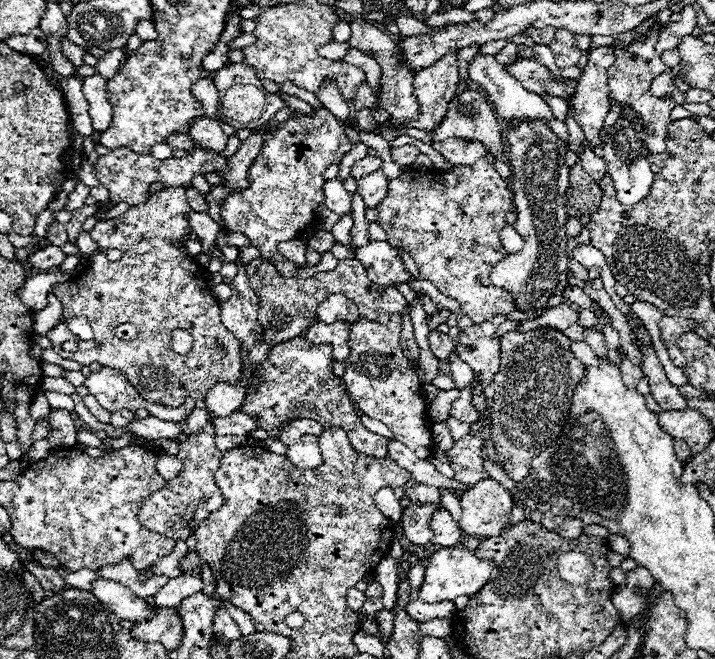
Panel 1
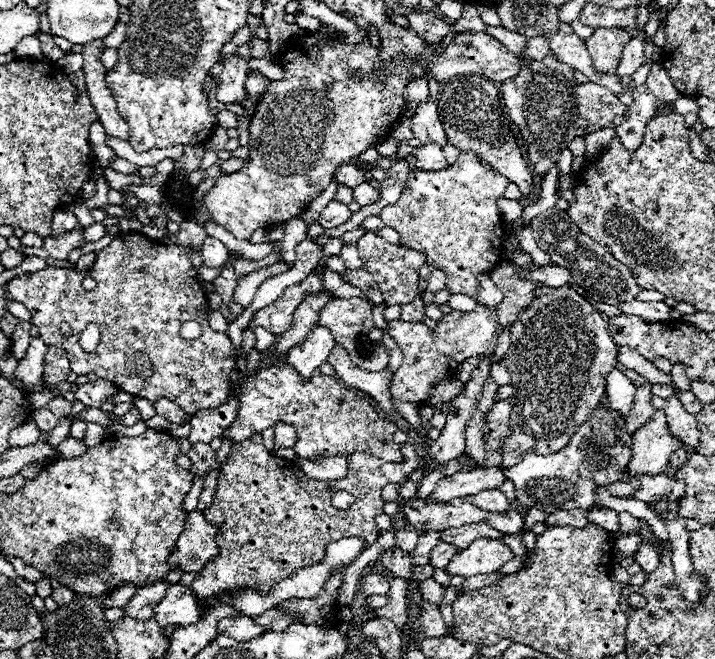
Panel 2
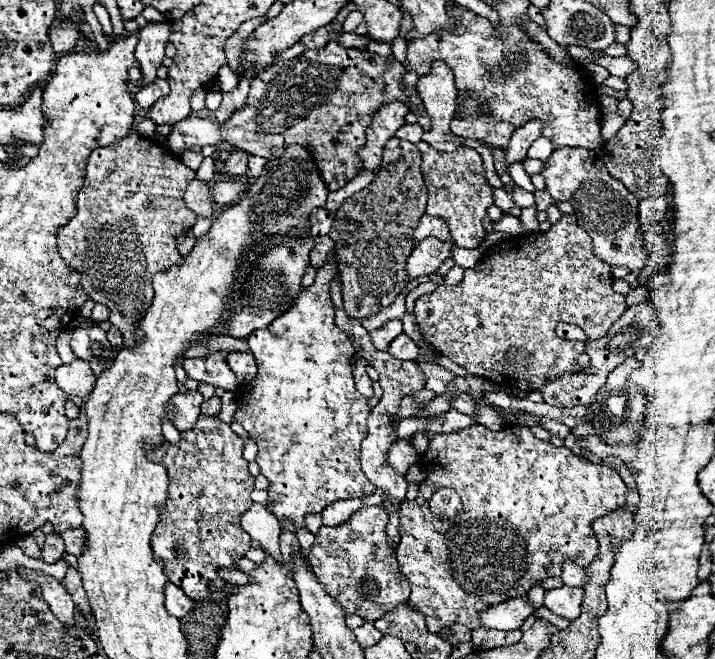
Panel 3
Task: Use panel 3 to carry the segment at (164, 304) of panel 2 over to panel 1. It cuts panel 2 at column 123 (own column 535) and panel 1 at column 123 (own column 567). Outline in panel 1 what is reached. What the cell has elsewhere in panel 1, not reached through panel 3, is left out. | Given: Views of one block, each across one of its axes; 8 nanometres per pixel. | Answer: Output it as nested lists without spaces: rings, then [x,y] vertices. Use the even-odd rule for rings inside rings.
[[[170,186],[168,190],[160,190],[154,196],[150,196],[148,202],[144,202],[142,206],[130,208],[126,214],[122,214],[118,218],[98,222],[90,230],[92,240],[98,244],[98,252],[88,256],[88,264],[80,276],[72,278],[64,284],[58,282],[52,286],[52,294],[62,302],[64,314],[62,314],[62,320],[58,322],[58,326],[54,326],[54,330],[50,330],[50,334],[46,334],[48,340],[52,342],[54,352],[60,354],[62,358],[72,358],[80,366],[90,366],[92,362],[98,362],[102,366],[122,370],[122,374],[126,374],[128,382],[138,390],[138,394],[142,394],[142,398],[170,406],[170,408],[178,408],[180,404],[184,404],[184,398],[188,398],[188,396],[194,400],[204,400],[212,386],[216,386],[218,382],[234,384],[234,382],[238,382],[240,372],[242,372],[240,342],[220,322],[220,304],[212,296],[212,288],[208,284],[204,268],[198,266],[196,262],[192,262],[190,258],[186,258],[182,254],[182,250],[174,248],[174,244],[170,240],[170,238],[176,238],[176,240],[184,242],[184,236],[188,232],[192,232],[188,226],[188,220],[186,220],[188,212],[190,212],[190,204],[188,204],[184,192],[186,192],[184,186]],[[108,248],[118,248],[122,252],[122,258],[116,262],[108,260],[106,258]],[[76,317],[88,320],[88,324],[94,330],[92,340],[84,342],[68,330],[66,322]],[[122,322],[132,322],[138,328],[138,336],[134,340],[120,340],[114,334],[116,326],[120,326]],[[174,328],[184,328],[194,336],[194,346],[188,354],[176,354],[170,348],[170,334]],[[70,338],[74,338],[78,342],[76,352],[62,350],[62,342],[66,342]]]

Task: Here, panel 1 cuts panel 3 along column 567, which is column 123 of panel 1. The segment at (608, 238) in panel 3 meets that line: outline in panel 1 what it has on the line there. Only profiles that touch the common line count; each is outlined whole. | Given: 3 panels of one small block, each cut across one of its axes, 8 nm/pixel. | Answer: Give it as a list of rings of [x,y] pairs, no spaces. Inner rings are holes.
[[[194,148],[186,158],[166,158],[156,160],[150,154],[134,154],[132,150],[112,150],[110,154],[104,154],[96,162],[96,178],[102,186],[108,188],[112,202],[126,202],[130,206],[144,204],[150,198],[150,186],[154,182],[162,182],[166,186],[188,186],[196,174],[208,174],[216,170],[218,174],[226,168],[226,158],[222,154]]]

